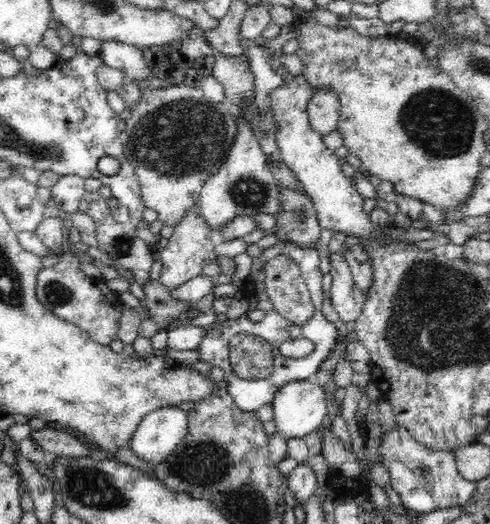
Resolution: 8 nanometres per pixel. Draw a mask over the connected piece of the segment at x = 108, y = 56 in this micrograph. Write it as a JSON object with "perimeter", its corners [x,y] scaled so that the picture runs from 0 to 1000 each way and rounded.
{"perimeter":[[[210,78],[202,109],[208,120],[247,134],[255,141],[255,155],[273,158],[273,153],[310,147],[310,132],[300,128],[290,94],[271,86]]]}

